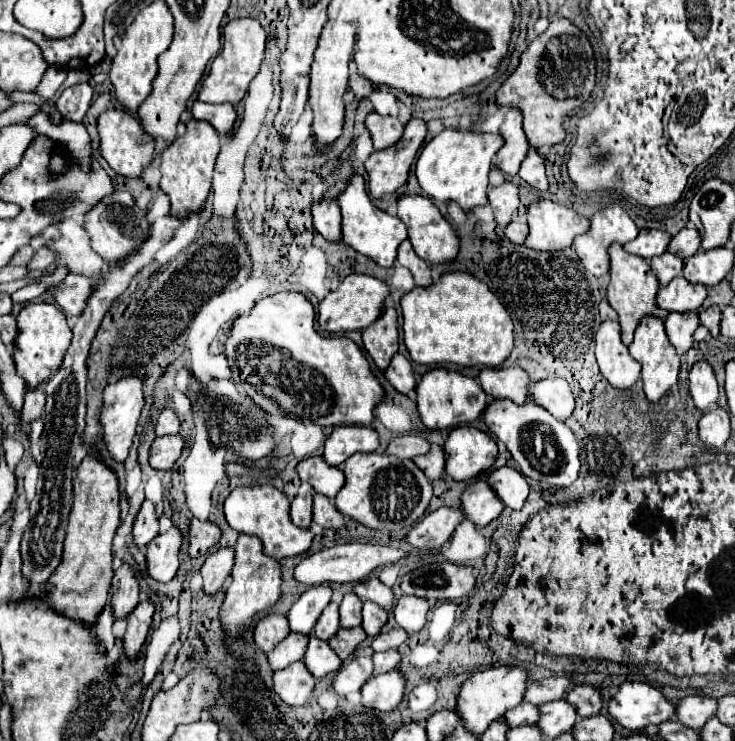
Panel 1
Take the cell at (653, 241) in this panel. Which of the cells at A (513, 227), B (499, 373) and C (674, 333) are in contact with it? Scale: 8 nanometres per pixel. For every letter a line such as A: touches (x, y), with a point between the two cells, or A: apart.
A: apart
B: apart
C: apart

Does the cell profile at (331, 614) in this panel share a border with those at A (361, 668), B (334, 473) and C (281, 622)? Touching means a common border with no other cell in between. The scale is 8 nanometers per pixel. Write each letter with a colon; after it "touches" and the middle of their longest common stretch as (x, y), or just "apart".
A: apart
B: apart
C: apart

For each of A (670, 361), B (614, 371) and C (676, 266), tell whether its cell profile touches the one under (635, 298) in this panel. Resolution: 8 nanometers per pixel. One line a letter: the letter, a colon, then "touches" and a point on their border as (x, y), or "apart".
A: touches (640, 320)
B: touches (620, 334)
C: touches (654, 272)

